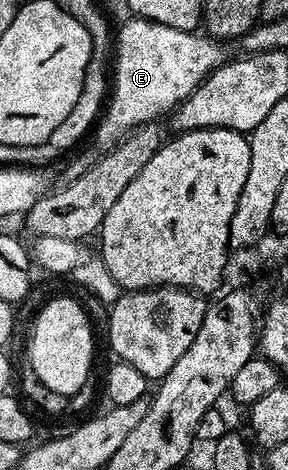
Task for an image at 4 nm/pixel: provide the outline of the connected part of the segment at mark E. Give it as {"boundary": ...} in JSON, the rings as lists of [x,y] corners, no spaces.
{"boundary":[[[128,18],[124,25],[120,28],[120,33],[115,33],[114,36],[114,64],[116,60],[116,70],[114,66],[114,75],[110,80],[110,99],[106,104],[106,111],[99,117],[98,123],[94,128],[94,136],[96,134],[96,140],[101,144],[101,149],[107,150],[114,145],[119,144],[121,140],[124,139],[128,133],[133,132],[136,128],[142,127],[144,124],[151,124],[153,122],[159,121],[162,116],[171,113],[173,110],[179,108],[180,103],[190,95],[190,93],[204,81],[207,76],[215,70],[215,68],[221,68],[224,63],[226,63],[226,55],[224,56],[225,45],[221,41],[207,35],[201,34],[199,31],[195,32],[183,32],[182,30],[174,30],[174,26],[162,26],[158,22],[153,20],[141,20],[139,18]]]}

